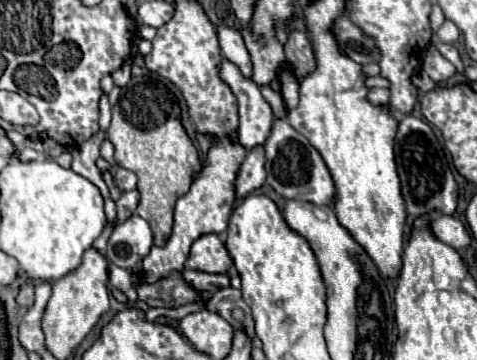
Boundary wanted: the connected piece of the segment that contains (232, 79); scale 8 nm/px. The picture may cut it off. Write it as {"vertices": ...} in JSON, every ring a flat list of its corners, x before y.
{"vertices":[[222,58,218,66,220,80,230,86,238,100,238,140,244,148,254,148,258,144,264,144,274,122,274,114,270,104,262,98,260,88,244,78,236,64]]}

